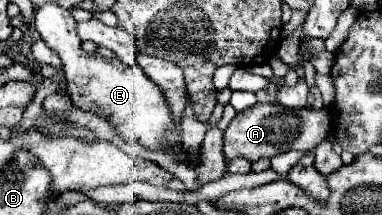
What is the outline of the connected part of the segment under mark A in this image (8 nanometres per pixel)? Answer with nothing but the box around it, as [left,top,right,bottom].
[224,103,330,161]

